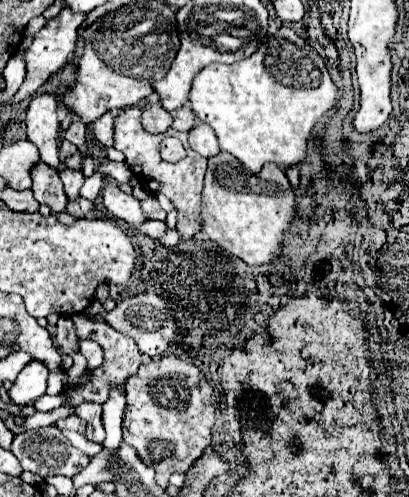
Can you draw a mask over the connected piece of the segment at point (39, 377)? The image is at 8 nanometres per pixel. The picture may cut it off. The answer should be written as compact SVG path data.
M32 360L18 374L18 378L12 384L12 388L8 390L8 394L16 404L30 404L46 392L46 380L48 380L46 364L40 360Z

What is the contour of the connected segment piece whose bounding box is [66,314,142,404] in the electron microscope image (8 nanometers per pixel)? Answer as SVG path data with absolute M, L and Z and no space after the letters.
M84 314L72 316L72 320L74 320L74 324L76 324L76 330L78 330L78 336L80 336L80 338L96 340L96 342L104 348L104 362L102 362L102 366L98 366L98 368L94 370L94 378L88 382L86 388L72 388L70 392L66 390L68 402L72 402L72 404L80 404L80 402L84 402L84 400L104 402L104 400L108 398L108 388L110 388L110 384L120 384L120 386L122 386L128 376L132 376L132 374L138 372L138 368L140 368L140 364L142 364L142 352L138 350L138 344L136 344L132 338L128 338L128 336L124 336L122 332L114 330L114 328L108 326L108 322L104 322L104 320L90 320L90 318L86 318Z

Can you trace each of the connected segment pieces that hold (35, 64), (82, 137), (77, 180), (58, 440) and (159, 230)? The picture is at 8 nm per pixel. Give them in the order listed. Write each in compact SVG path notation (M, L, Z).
M66 6L66 8L62 8L62 12L56 18L48 20L46 26L40 32L36 32L34 42L26 52L26 78L24 78L20 90L16 92L16 96L10 102L20 102L20 100L32 96L38 90L38 86L42 86L52 74L56 74L66 64L68 56L74 54L76 32L78 32L78 26L84 22L84 18L86 18L84 12L72 12Z
M78 114L72 116L72 122L70 122L70 126L66 128L64 138L70 140L70 142L74 142L82 154L86 152L86 124L80 120Z
M64 170L64 172L60 172L60 180L64 184L64 192L68 194L68 198L78 200L80 198L80 188L82 188L86 176L78 170Z
M56 426L36 428L36 430L16 434L14 442L12 442L12 452L20 460L24 470L30 470L30 472L38 474L40 478L50 478L50 476L68 476L68 478L72 478L74 474L78 474L90 462L90 458L86 454L82 454L80 450L76 450L70 444L70 440Z
M148 220L148 222L144 222L142 226L138 226L138 230L140 230L142 234L148 234L150 238L162 238L162 236L166 234L168 226L166 226L166 222L156 222L156 220Z

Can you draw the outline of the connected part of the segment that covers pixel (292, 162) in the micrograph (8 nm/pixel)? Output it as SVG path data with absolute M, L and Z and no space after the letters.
M278 28L260 44L250 60L242 60L230 66L210 64L208 68L204 68L192 84L190 108L202 122L214 128L222 152L236 156L250 172L260 172L268 162L286 170L306 160L308 138L312 136L312 130L322 120L322 116L334 108L336 94L338 88L332 82L318 52L292 28Z

